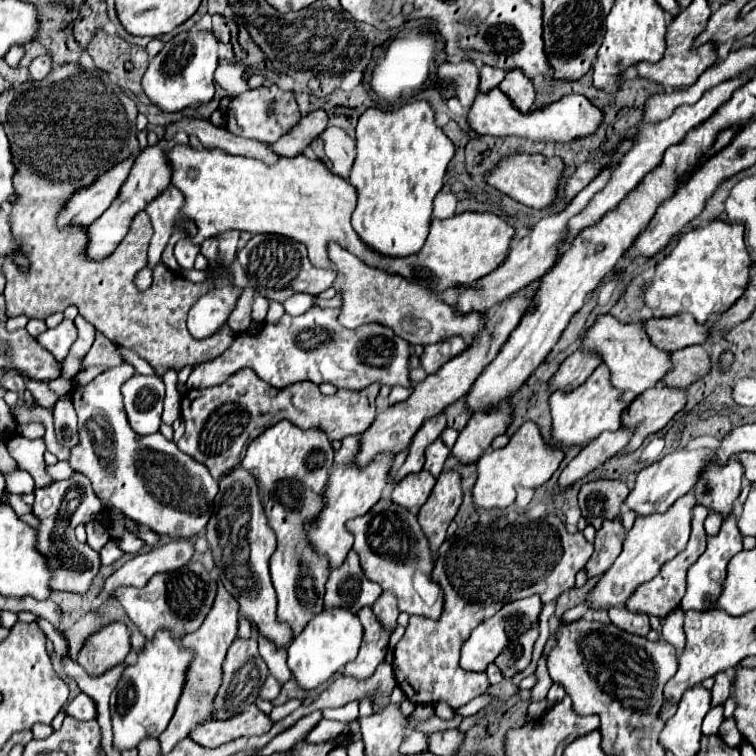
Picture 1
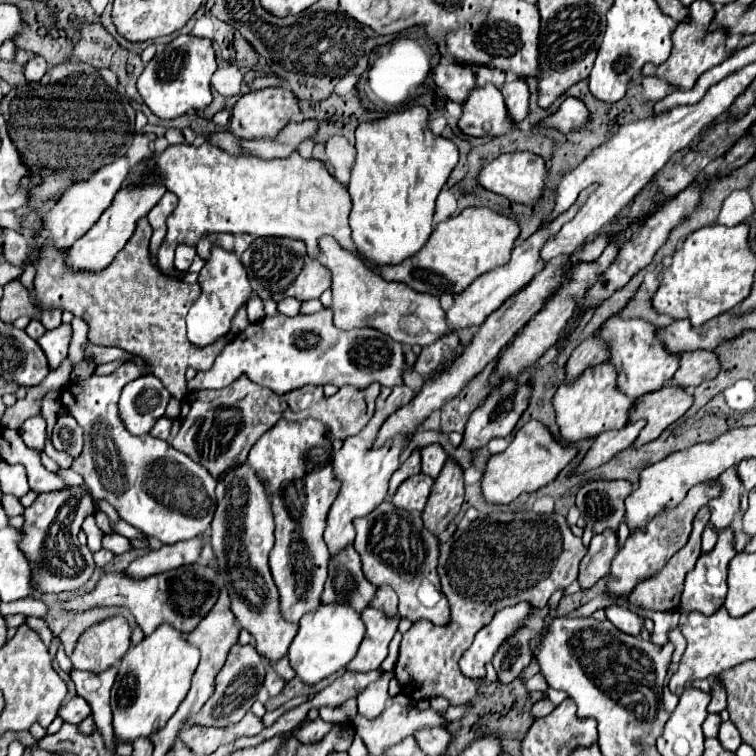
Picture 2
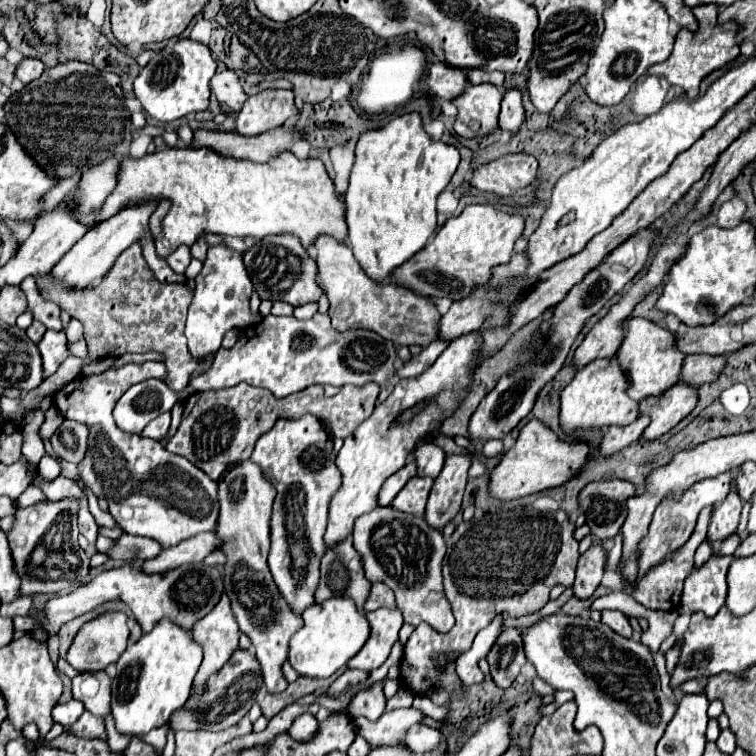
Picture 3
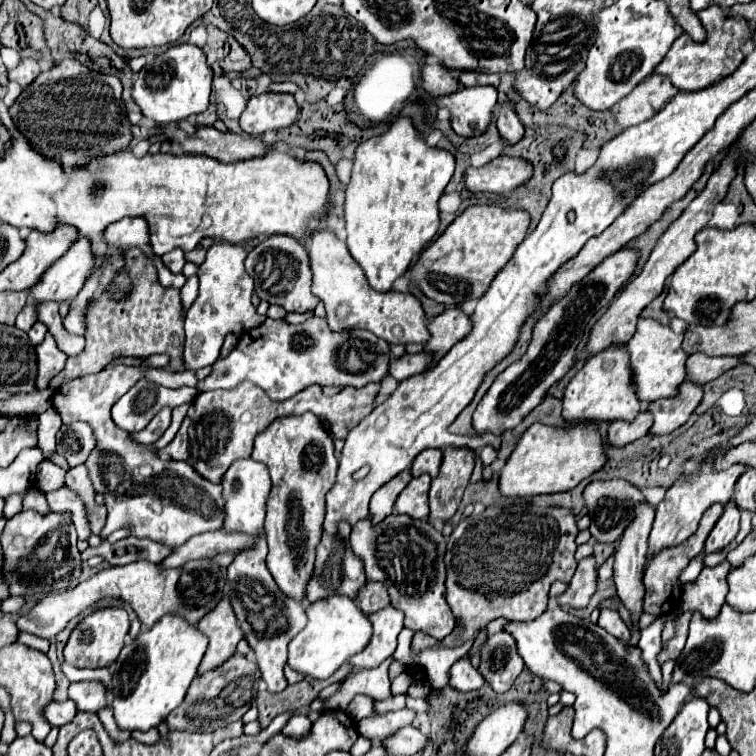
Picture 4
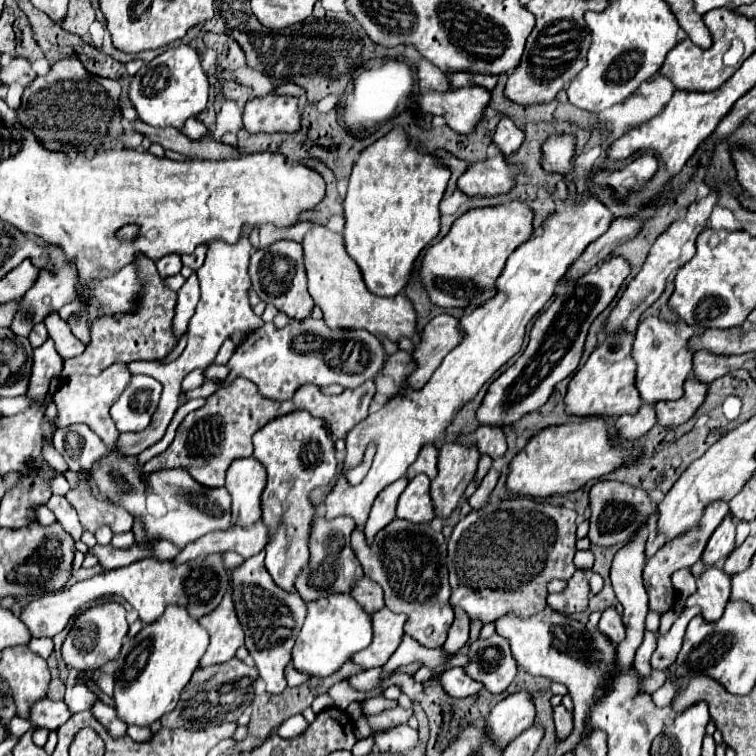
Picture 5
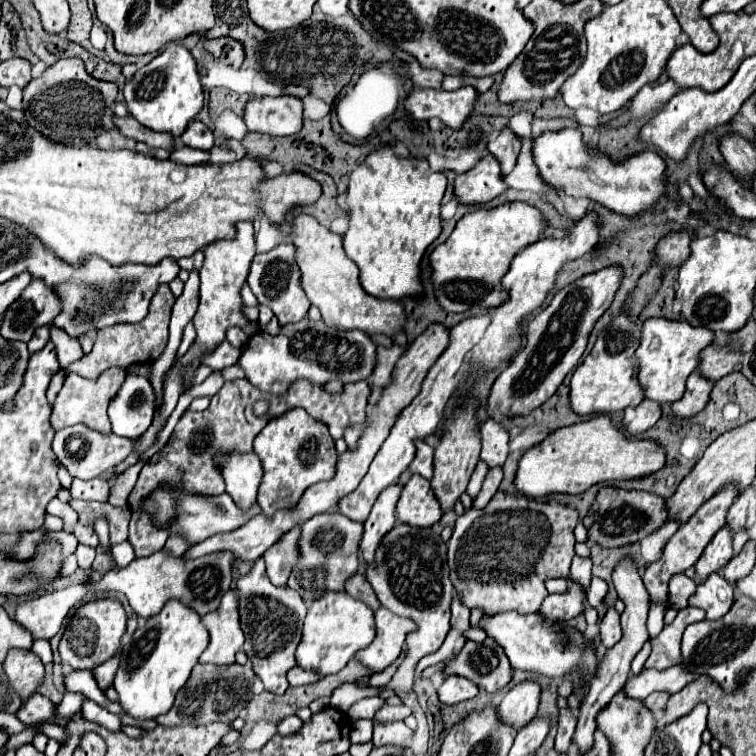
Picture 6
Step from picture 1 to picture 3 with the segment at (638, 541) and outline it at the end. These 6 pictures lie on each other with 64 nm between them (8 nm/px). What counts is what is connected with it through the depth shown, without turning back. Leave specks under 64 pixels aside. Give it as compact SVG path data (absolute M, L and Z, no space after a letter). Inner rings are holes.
M724 472L720 476L714 476L714 478L706 478L706 480L700 480L696 484L692 484L692 488L684 490L680 498L672 498L672 496L666 496L656 512L654 512L654 518L652 518L652 524L650 524L650 532L648 536L640 542L640 552L638 552L638 576L644 576L644 572L648 572L648 568L660 564L670 552L678 550L680 546L686 544L686 540L690 538L690 534L694 532L694 526L696 526L696 520L698 520L698 514L704 506L712 506L712 504L718 504L722 502L730 488L732 488L732 480L734 480L734 474L732 472Z

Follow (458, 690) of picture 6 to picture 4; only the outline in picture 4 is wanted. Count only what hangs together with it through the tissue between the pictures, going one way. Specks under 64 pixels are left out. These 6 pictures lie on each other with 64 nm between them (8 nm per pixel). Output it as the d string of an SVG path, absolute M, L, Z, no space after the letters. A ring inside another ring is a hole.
M462 658L450 668L448 684L460 692L472 692L484 684L484 678L476 672L476 668L472 668L472 664L466 658Z

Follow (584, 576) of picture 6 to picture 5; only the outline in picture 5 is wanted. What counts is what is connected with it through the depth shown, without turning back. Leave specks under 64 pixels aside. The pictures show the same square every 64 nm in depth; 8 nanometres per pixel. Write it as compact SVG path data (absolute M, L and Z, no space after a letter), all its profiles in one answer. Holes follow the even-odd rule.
M590 550L586 552L576 552L574 556L574 564L576 564L576 570L582 570L582 572L588 572L594 564L594 554Z

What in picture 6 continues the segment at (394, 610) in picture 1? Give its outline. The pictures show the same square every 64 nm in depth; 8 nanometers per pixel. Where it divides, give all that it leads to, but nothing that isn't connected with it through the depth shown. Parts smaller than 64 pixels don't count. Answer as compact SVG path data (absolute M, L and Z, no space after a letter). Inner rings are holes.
M360 568L360 570L356 572L356 576L348 578L348 582L344 584L344 590L346 590L346 594L350 594L352 598L362 600L362 602L364 602L366 606L370 606L372 610L378 610L378 608L380 608L380 602L378 602L378 598L376 598L376 592L372 590L372 586L368 584L368 580L366 580L366 576L364 576L364 568Z

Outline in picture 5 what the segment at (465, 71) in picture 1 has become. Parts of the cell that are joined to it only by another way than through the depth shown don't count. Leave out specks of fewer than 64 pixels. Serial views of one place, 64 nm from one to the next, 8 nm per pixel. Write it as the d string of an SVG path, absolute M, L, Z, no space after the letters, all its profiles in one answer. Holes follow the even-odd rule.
M416 60L416 72L418 72L418 86L420 92L428 92L428 90L436 90L436 92L446 92L450 90L448 84L448 76L436 68L434 64L430 64L428 60Z

